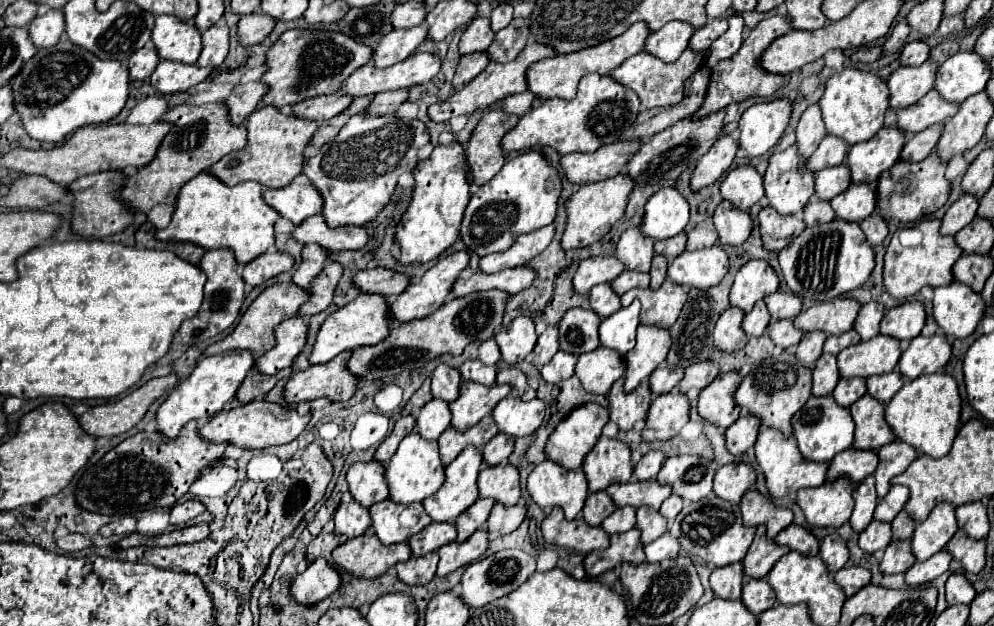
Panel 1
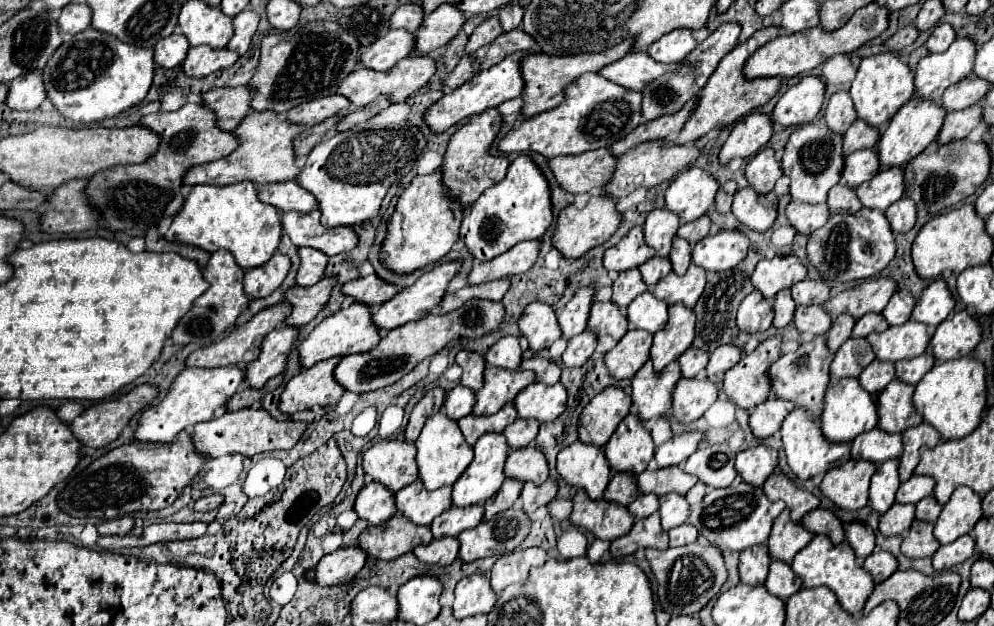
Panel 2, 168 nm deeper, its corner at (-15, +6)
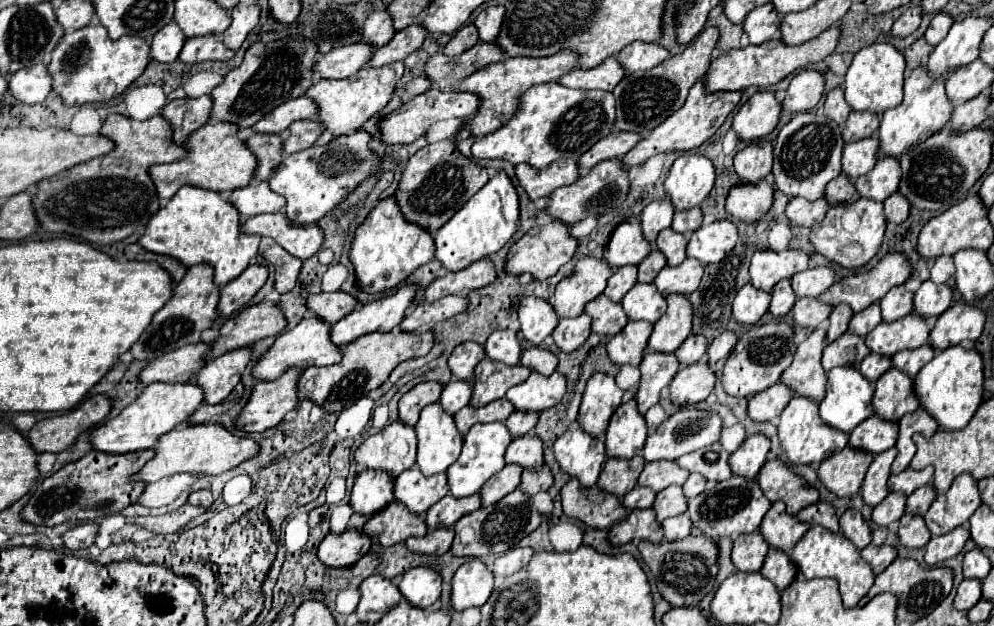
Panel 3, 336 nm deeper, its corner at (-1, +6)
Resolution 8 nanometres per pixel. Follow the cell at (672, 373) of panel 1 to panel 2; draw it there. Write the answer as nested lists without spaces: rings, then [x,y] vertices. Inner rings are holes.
[[[687,349],[677,361],[681,365],[681,377],[697,377],[709,361],[709,353],[703,349]]]

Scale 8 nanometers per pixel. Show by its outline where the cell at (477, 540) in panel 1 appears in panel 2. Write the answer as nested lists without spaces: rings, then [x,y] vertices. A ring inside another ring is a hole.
[[[519,505],[499,513],[499,517],[493,517],[491,521],[483,521],[479,523],[475,529],[469,529],[469,531],[463,531],[457,539],[461,543],[459,547],[459,559],[469,563],[469,561],[475,561],[475,559],[481,559],[481,557],[489,557],[489,555],[505,555],[505,553],[511,553],[523,539],[525,535],[529,533],[529,523],[531,519],[519,509]]]

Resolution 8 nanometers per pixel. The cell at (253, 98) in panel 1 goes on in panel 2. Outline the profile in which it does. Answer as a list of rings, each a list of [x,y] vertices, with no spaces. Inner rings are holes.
[[[215,87],[203,95],[203,103],[217,113],[217,125],[227,131],[235,131],[237,125],[251,111],[255,89],[243,87]]]

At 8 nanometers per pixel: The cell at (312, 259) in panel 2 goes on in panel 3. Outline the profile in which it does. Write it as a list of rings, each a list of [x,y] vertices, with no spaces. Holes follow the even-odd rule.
[[[271,245],[261,253],[275,271],[275,289],[277,293],[289,293],[295,287],[297,275],[301,271],[301,263],[297,257],[289,257],[289,253],[285,253],[285,249],[281,249],[279,245]]]

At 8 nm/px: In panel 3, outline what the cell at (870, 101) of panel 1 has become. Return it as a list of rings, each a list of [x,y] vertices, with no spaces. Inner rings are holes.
[[[873,43],[863,47],[853,57],[845,79],[845,99],[855,111],[873,111],[883,115],[883,111],[899,105],[903,101],[903,71],[905,57],[891,43]]]

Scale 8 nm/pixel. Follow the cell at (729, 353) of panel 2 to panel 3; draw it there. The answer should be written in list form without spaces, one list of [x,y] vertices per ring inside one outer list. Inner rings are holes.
[[[733,331],[721,333],[721,335],[709,345],[709,349],[707,349],[707,361],[709,361],[709,365],[715,365],[719,359],[729,357],[731,351],[735,349],[735,345],[737,345],[737,339],[739,339],[739,337],[737,337]]]

